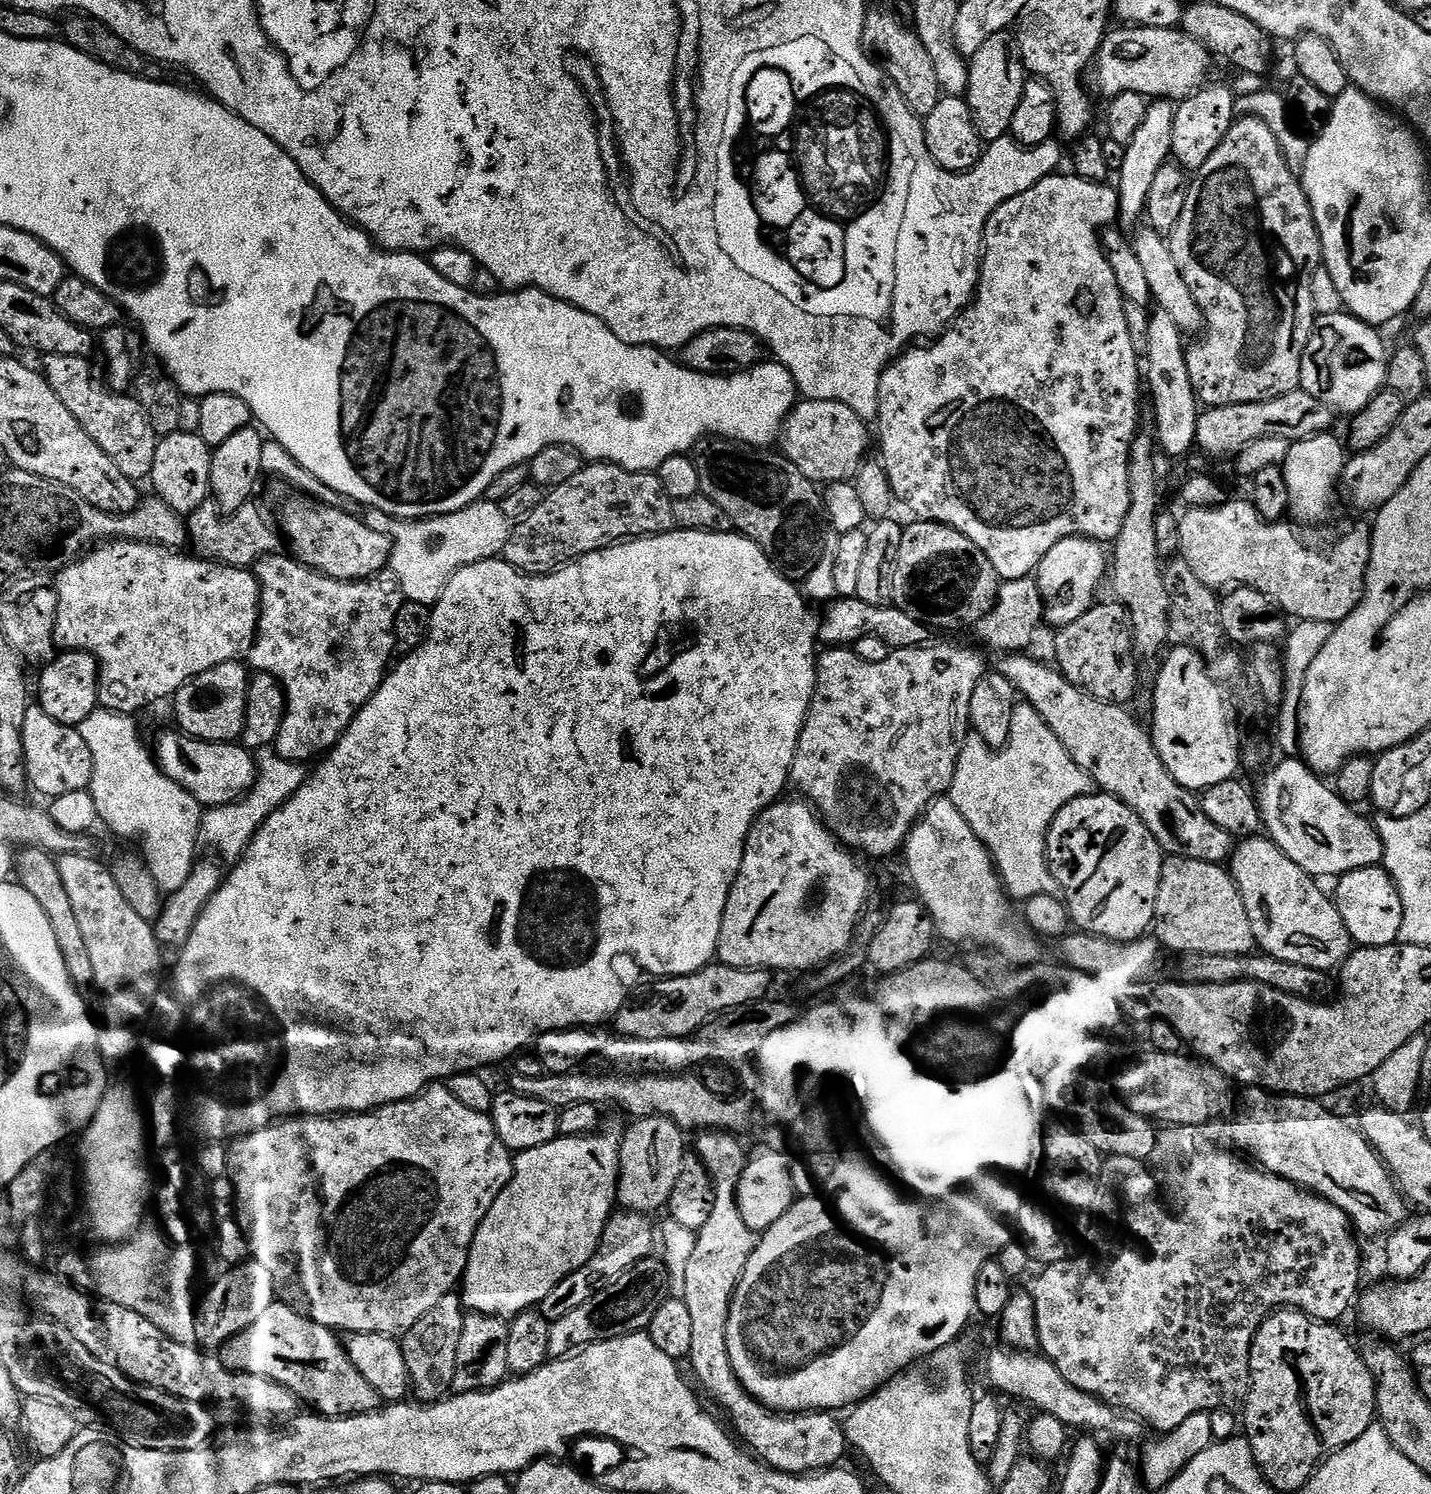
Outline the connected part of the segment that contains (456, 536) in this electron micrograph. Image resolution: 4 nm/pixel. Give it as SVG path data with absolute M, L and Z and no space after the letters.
M486 499L460 511L425 520L400 520L377 508L367 509L362 519L368 529L391 539L389 567L399 578L405 597L429 606L440 599L442 590L458 569L483 560L497 559L504 551L510 531L510 522L506 514L502 514L499 503Z

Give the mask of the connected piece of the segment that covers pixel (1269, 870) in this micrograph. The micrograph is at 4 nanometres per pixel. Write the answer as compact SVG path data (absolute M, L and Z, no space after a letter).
M1257 834L1241 839L1232 849L1230 871L1238 890L1242 894L1242 902L1246 902L1246 914L1250 914L1250 926L1254 930L1254 938L1261 953L1282 958L1282 962L1298 962L1298 966L1310 966L1319 972L1331 973L1352 955L1354 945L1346 926L1342 922L1342 914L1335 903L1319 888L1317 881L1308 875L1298 862L1286 858L1273 840L1267 835Z

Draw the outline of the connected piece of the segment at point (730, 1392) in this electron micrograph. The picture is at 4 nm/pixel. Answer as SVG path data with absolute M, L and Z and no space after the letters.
M704 1130L696 1140L695 1155L706 1166L712 1179L714 1202L706 1226L696 1233L694 1255L686 1269L684 1302L691 1317L691 1347L687 1363L692 1363L695 1383L712 1395L712 1400L728 1415L727 1423L738 1437L739 1443L761 1464L791 1476L807 1476L827 1472L839 1465L844 1451L850 1445L844 1434L843 1423L831 1412L801 1412L777 1414L755 1400L738 1382L732 1372L730 1356L726 1350L726 1322L730 1318L732 1295L746 1270L750 1254L758 1243L757 1233L742 1222L738 1214L736 1191L749 1153L730 1132Z

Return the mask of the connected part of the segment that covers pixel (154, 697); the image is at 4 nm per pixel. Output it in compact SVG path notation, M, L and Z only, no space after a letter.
M110 540L85 551L79 560L67 564L61 572L55 573L54 587L58 594L58 614L54 622L54 638L57 649L66 652L88 652L100 665L100 685L98 686L99 707L109 712L127 712L140 714L147 704L156 704L159 700L175 697L176 692L186 682L198 674L206 674L222 662L240 660L249 653L255 642L260 618L260 584L247 568L231 568L225 564L214 564L211 560L180 556L179 551L164 548L161 544L143 544L137 540Z

